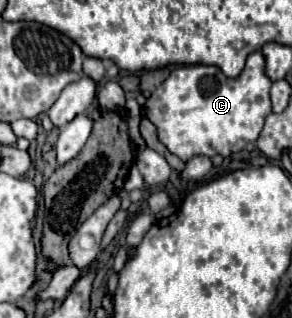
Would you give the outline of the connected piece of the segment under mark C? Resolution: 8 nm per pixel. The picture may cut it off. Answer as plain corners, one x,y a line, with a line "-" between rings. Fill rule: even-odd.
261,51
247,57
241,75
235,79
225,77
215,65
185,65
173,69
151,93
147,99
147,117
157,125
161,143
183,161
189,161
193,155
231,157
259,137
265,117
271,113
269,89
271,79
265,73

